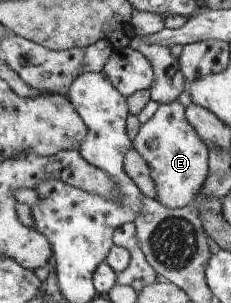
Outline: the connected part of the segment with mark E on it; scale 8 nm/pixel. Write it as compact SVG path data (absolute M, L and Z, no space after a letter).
M177 100L160 105L154 116L141 126L133 144L150 167L150 177L156 187L155 200L168 209L190 205L207 180L209 150L188 123L185 108Z

